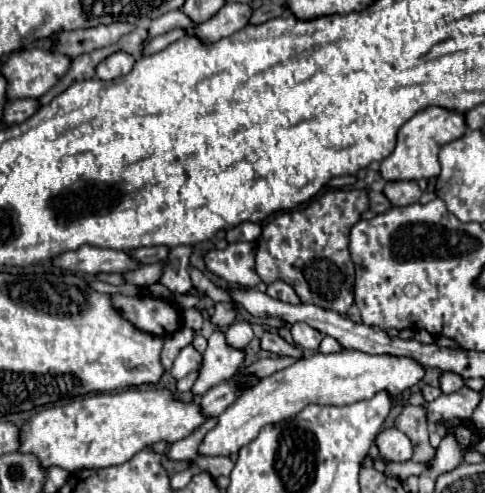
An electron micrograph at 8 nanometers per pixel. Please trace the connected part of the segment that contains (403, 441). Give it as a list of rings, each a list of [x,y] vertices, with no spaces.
[[[386,428],[376,436],[378,452],[388,462],[408,462],[412,460],[412,442],[398,428]]]

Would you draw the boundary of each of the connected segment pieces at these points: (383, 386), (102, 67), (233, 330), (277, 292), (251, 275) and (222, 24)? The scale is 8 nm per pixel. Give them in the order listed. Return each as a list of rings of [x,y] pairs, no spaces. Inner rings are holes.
[[[340,350],[334,354],[312,354],[296,360],[292,366],[260,380],[248,388],[226,412],[220,414],[218,426],[210,430],[198,454],[204,456],[230,456],[236,454],[242,444],[248,444],[258,436],[266,424],[276,424],[296,416],[308,404],[346,406],[360,400],[370,400],[376,392],[386,392],[390,398],[416,386],[426,374],[426,368],[408,356],[392,354],[366,354],[362,350]]]
[[[116,52],[116,54],[108,56],[104,62],[98,64],[98,68],[96,68],[96,78],[100,78],[100,80],[114,80],[114,78],[118,78],[118,76],[126,76],[126,74],[132,70],[134,62],[136,62],[136,60],[134,60],[130,54],[126,54],[126,52]]]
[[[240,322],[240,324],[230,324],[226,330],[226,344],[232,348],[242,348],[246,346],[250,340],[254,338],[254,330],[248,322]]]
[[[284,280],[272,282],[272,284],[268,286],[266,294],[272,296],[272,298],[278,298],[278,300],[282,300],[282,302],[288,302],[288,304],[298,304],[298,302],[300,302],[300,298],[298,298],[298,294],[294,292],[294,288],[292,288],[290,284],[286,284]]]
[[[250,242],[228,244],[224,250],[210,250],[204,256],[208,272],[224,278],[230,284],[240,284],[244,288],[254,288],[258,284],[258,274],[254,270],[256,246]]]
[[[226,2],[212,18],[204,22],[196,22],[192,30],[188,30],[192,36],[196,36],[204,46],[212,46],[222,36],[230,36],[244,28],[248,24],[248,18],[252,14],[252,8],[248,4],[230,4]]]

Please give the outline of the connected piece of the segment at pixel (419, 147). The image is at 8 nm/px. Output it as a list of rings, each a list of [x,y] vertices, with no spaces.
[[[428,106],[420,110],[412,120],[408,120],[398,132],[396,150],[382,160],[380,174],[384,180],[420,180],[420,178],[436,178],[440,172],[438,164],[438,148],[456,140],[466,132],[466,118],[464,114],[452,112],[442,106]]]

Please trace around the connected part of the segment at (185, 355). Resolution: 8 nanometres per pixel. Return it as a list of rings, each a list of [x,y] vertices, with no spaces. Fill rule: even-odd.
[[[186,346],[186,348],[178,354],[178,358],[174,360],[174,364],[172,364],[172,368],[170,368],[170,374],[172,374],[176,380],[180,380],[180,378],[188,376],[190,372],[200,370],[200,366],[202,366],[202,354],[200,354],[194,346]]]

